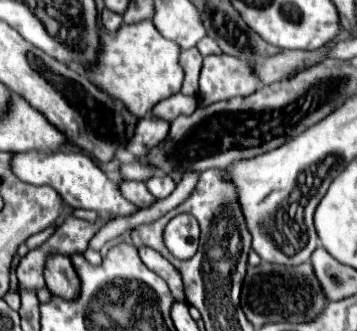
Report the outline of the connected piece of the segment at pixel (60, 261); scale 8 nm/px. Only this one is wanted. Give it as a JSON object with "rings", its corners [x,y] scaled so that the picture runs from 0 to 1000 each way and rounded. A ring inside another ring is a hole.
{"rings":[[[146,773],[146,785],[134,785],[134,810],[123,816],[123,840],[129,870],[151,894],[185,912],[202,912],[224,894],[224,840],[207,816],[202,785],[185,773]]]}

